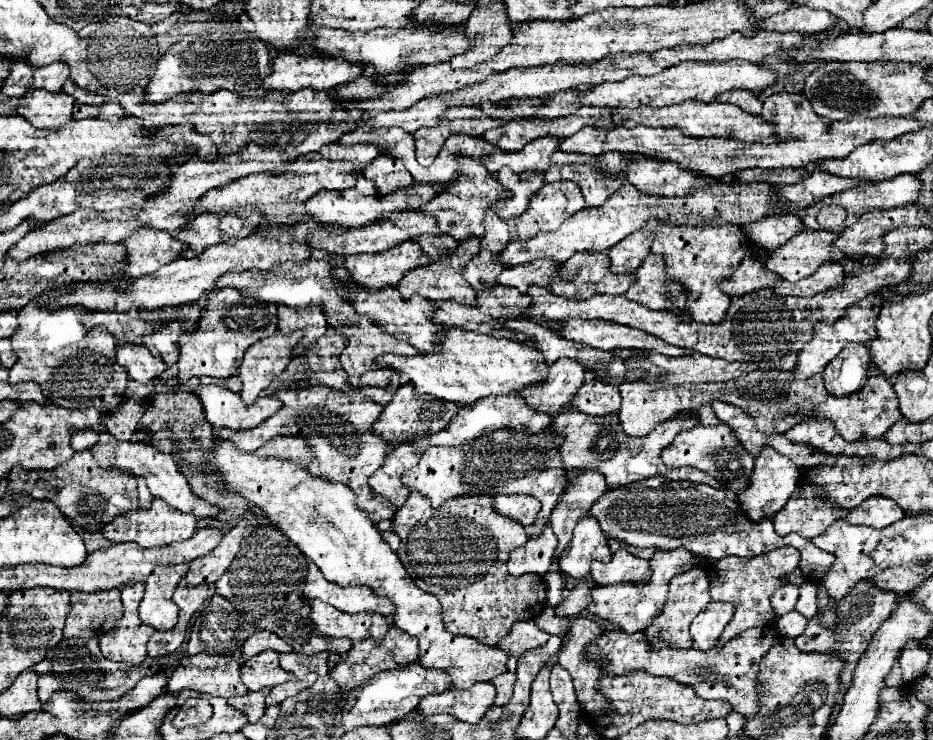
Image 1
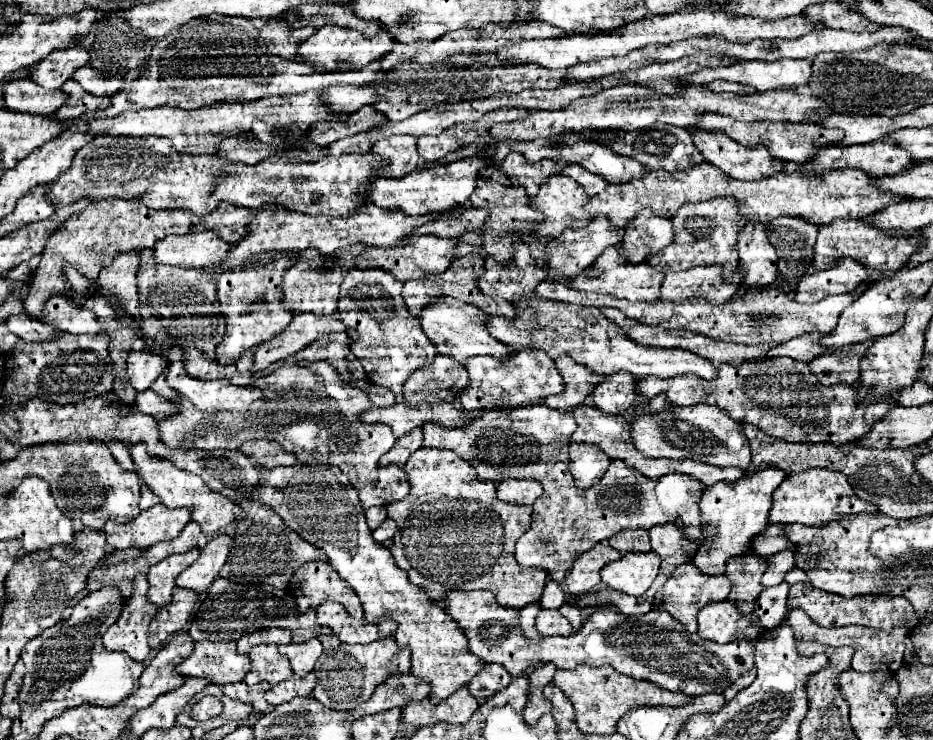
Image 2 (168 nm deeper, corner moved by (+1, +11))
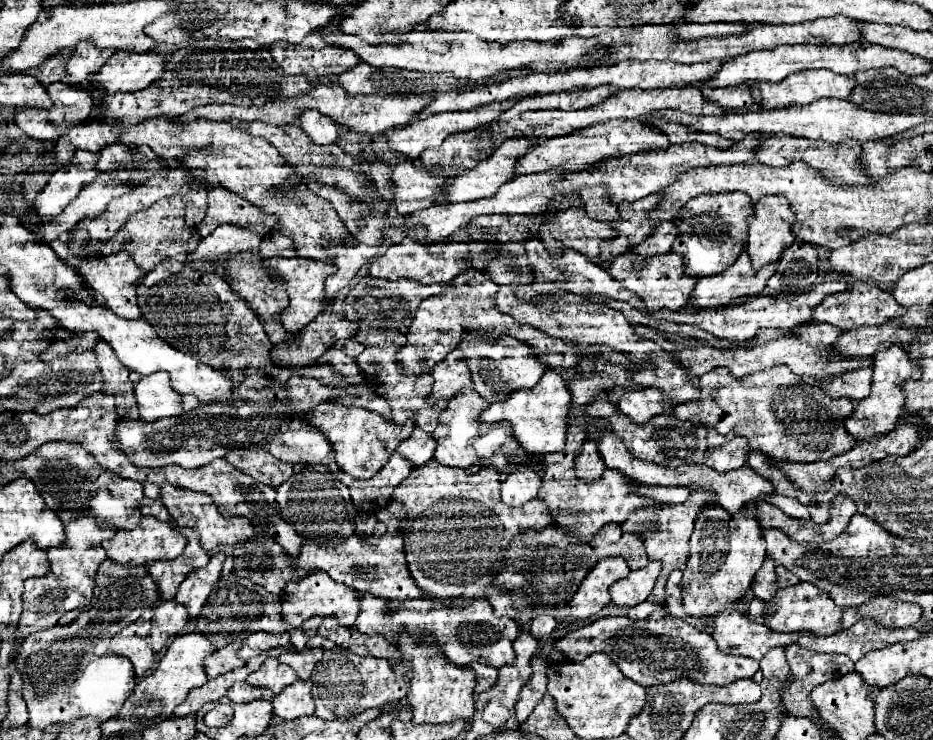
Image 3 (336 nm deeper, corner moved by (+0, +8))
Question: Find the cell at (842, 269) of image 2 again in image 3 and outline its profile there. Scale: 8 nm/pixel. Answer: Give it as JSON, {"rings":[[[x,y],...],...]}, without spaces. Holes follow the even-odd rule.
{"rings":[[[867,283],[861,285],[861,293],[859,291],[845,291],[845,293],[835,293],[835,295],[827,295],[823,299],[823,303],[819,307],[813,309],[813,317],[819,323],[831,323],[837,325],[841,329],[855,329],[861,325],[883,325],[895,317],[903,317],[905,309],[895,301],[895,297],[891,293],[881,291],[879,287]]]}

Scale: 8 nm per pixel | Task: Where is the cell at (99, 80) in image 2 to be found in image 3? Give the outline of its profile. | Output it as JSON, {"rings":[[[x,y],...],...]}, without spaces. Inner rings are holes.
{"rings":[[[119,50],[99,69],[97,79],[101,81],[101,91],[119,93],[119,91],[141,91],[153,81],[163,79],[167,59],[155,53],[131,53]]]}

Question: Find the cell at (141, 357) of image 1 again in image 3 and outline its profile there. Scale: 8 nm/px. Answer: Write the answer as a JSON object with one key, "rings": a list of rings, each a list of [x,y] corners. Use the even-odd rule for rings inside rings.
{"rings":[[[153,373],[135,385],[135,399],[141,421],[159,421],[165,417],[181,417],[183,397],[169,385],[167,373]]]}

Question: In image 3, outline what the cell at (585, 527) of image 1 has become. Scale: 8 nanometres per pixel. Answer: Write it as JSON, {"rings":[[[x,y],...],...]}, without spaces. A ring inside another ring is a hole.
{"rings":[[[607,557],[595,565],[583,579],[571,601],[571,617],[577,621],[595,619],[597,613],[611,603],[609,587],[629,575],[629,567],[621,557]]]}

